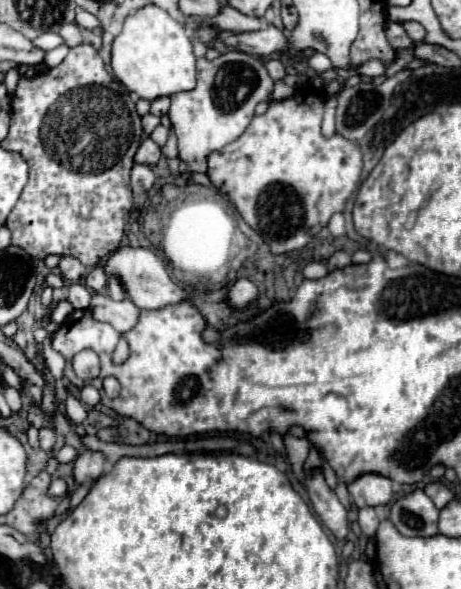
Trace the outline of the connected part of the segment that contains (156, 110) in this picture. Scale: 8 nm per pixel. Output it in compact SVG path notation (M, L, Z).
M160 97L160 99L152 101L150 113L158 115L158 117L164 117L164 115L168 115L168 109L170 109L170 99L168 97Z

